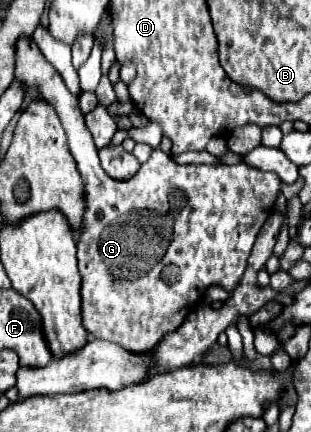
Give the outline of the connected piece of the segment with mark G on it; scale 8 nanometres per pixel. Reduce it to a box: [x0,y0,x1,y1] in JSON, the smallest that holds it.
[16,39,280,351]

